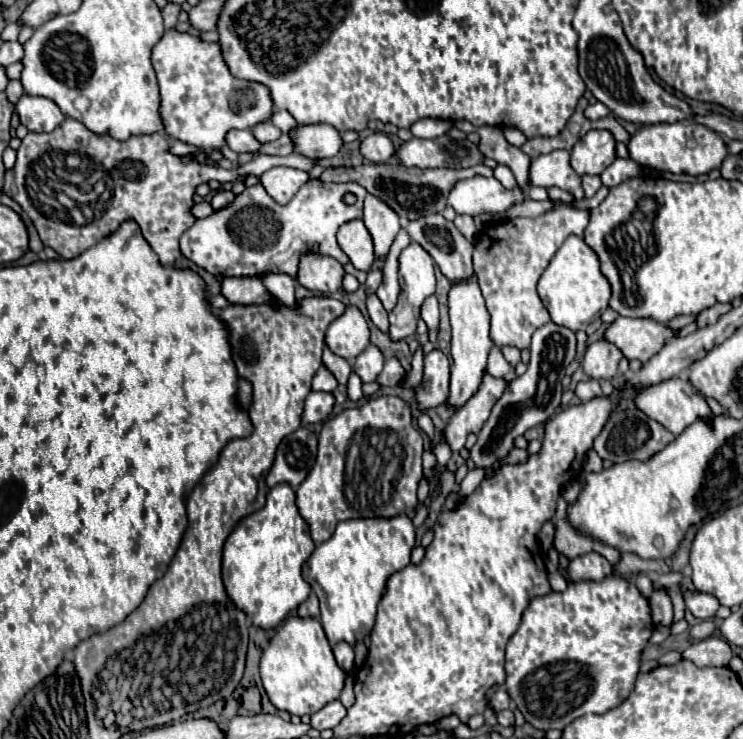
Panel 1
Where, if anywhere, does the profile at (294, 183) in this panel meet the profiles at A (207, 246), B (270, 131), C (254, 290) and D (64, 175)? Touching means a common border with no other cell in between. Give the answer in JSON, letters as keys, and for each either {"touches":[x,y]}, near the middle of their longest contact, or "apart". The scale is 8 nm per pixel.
{"A":{"touches":[274,199]},"B":"apart","C":"apart","D":{"touches":[285,166]}}

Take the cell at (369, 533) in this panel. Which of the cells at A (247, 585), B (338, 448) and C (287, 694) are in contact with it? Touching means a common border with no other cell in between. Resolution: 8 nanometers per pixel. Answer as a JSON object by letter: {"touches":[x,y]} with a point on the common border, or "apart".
{"A":{"touches":[301,571]},"B":{"touches":[357,518]},"C":{"touches":[324,632]}}

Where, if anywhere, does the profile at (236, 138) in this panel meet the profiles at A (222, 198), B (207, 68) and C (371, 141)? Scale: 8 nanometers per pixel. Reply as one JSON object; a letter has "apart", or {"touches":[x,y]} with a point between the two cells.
{"A":"apart","B":{"touches":[234,129]},"C":"apart"}

